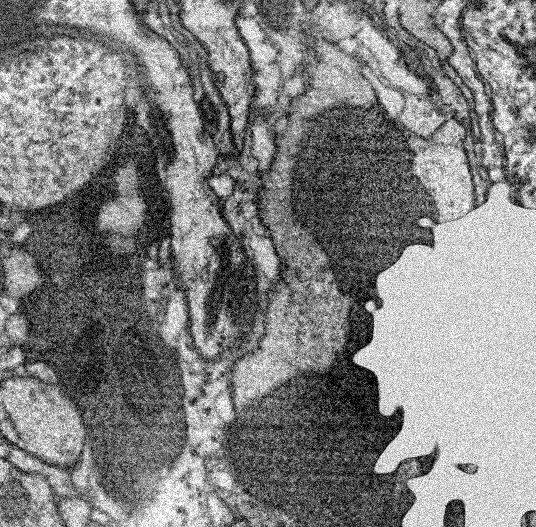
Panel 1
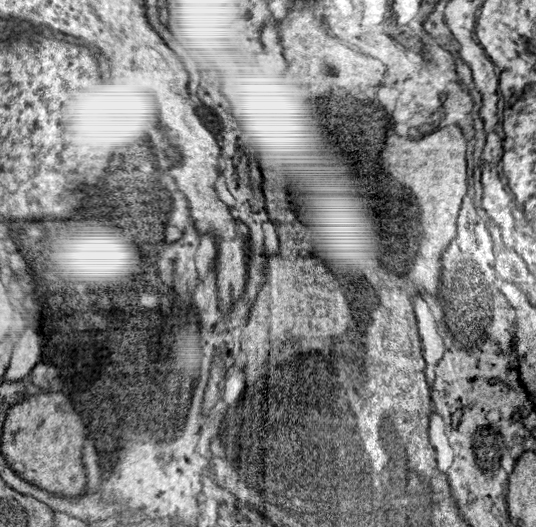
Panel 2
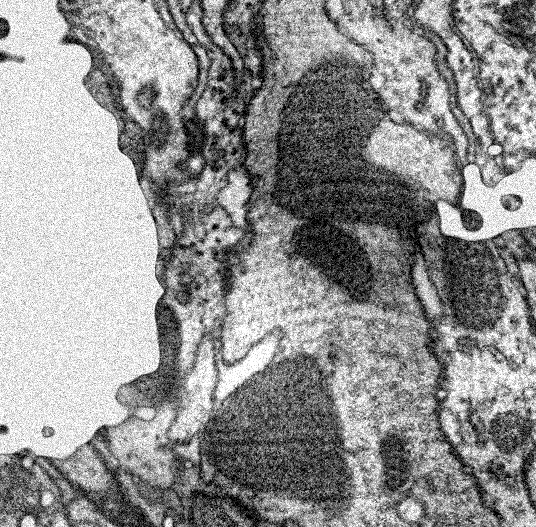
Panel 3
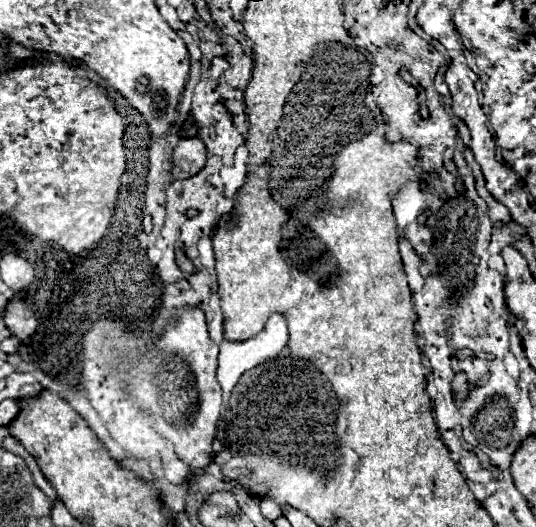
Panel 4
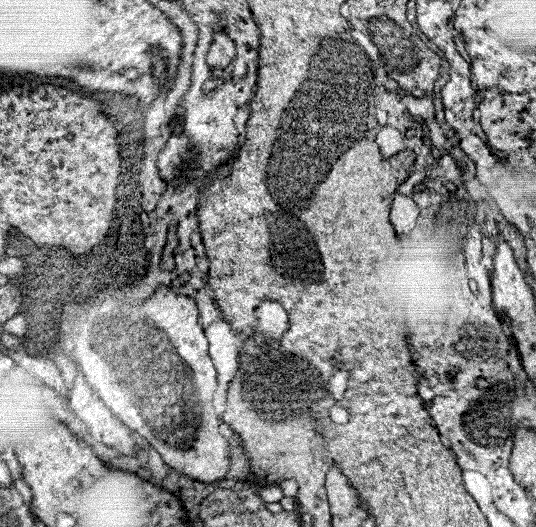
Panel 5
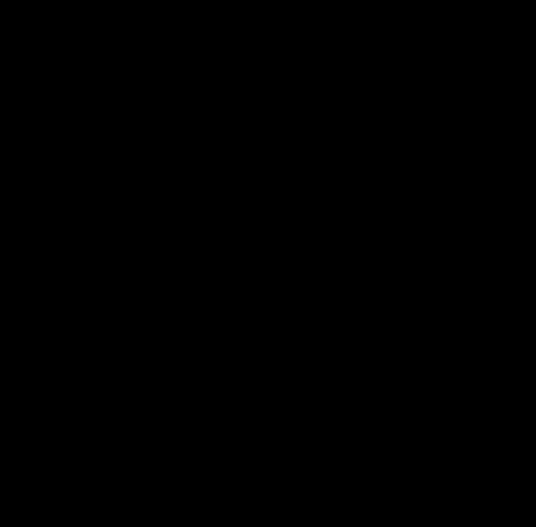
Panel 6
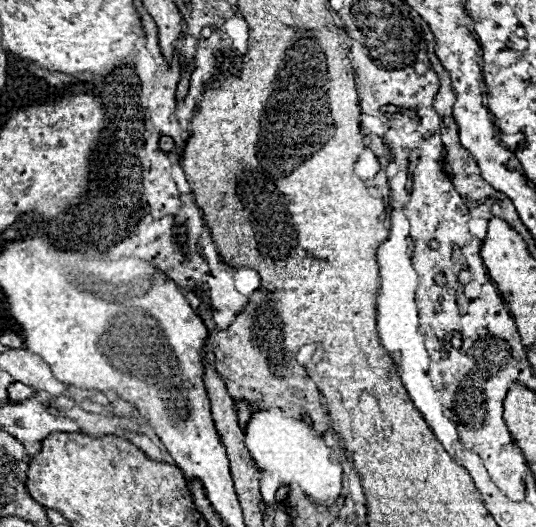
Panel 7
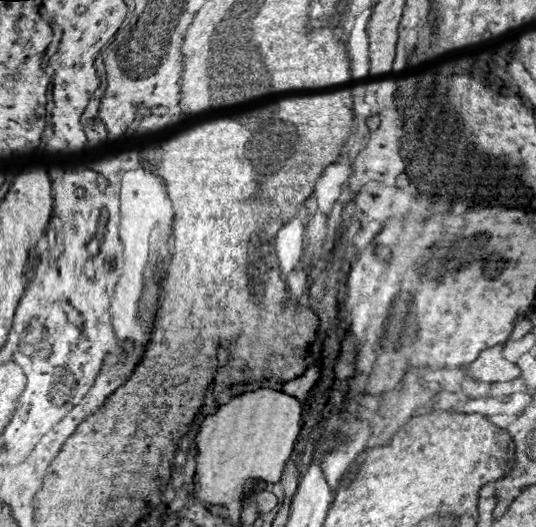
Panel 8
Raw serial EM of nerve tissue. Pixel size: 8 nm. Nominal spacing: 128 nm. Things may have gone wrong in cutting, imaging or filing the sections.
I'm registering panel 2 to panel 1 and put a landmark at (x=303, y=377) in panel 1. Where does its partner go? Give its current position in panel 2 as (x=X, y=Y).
(x=306, y=364)

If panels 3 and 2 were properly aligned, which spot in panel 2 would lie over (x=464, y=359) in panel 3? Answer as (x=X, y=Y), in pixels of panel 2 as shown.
(x=442, y=364)

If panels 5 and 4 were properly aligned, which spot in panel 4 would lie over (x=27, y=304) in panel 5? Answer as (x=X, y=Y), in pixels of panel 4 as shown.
(x=28, y=307)

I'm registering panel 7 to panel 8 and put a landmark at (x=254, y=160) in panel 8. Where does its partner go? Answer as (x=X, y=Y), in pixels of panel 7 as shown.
(x=273, y=202)

